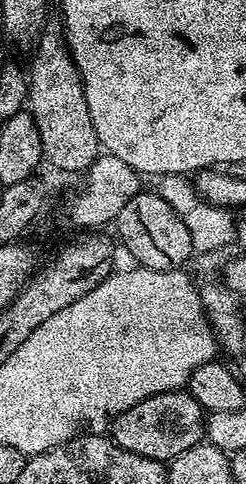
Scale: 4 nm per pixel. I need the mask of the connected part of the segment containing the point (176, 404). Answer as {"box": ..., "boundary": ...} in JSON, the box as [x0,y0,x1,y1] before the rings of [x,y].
{"box":[111,390,207,461],"boundary":[[[188,390],[164,391],[155,393],[116,415],[111,423],[111,438],[120,447],[139,457],[168,461],[202,442],[206,418],[207,412],[195,397],[189,395]]]}

